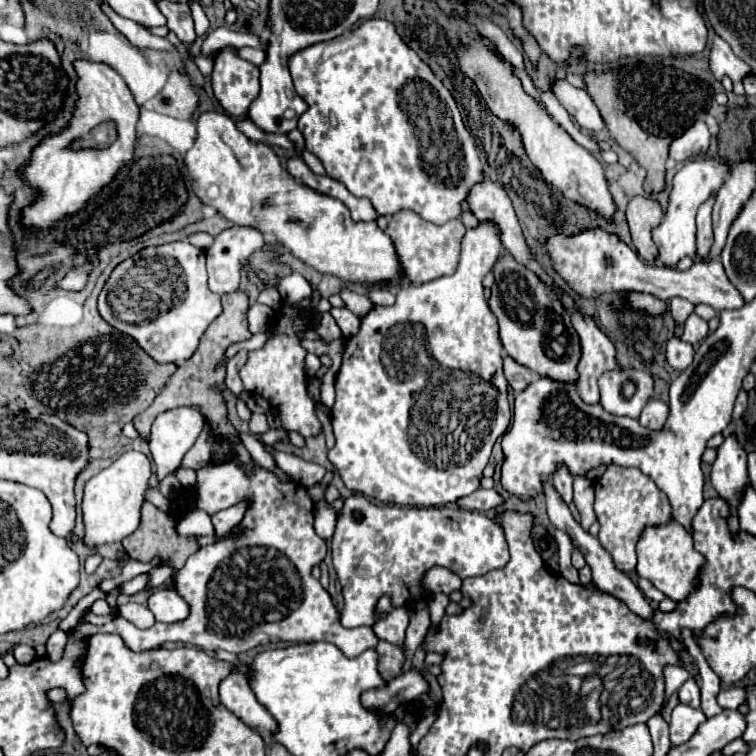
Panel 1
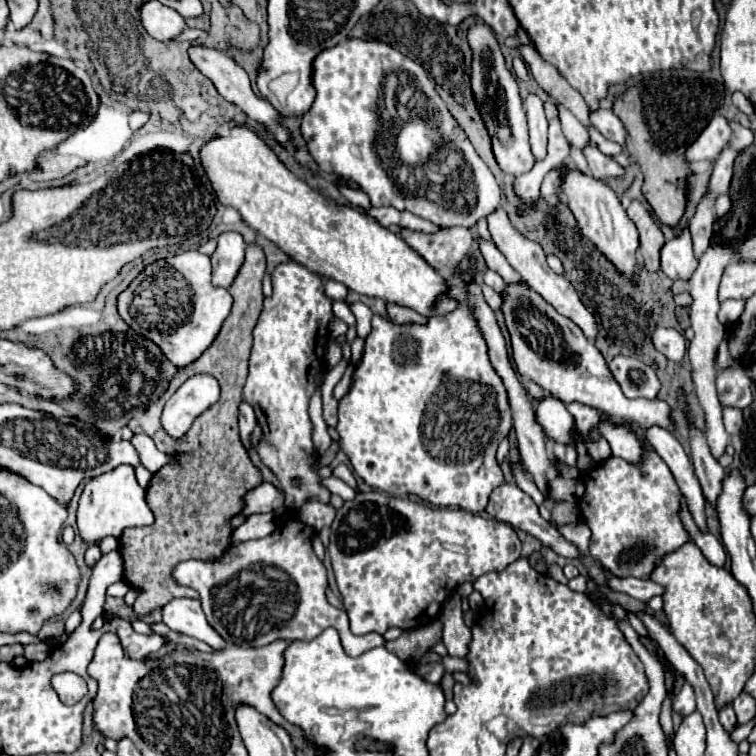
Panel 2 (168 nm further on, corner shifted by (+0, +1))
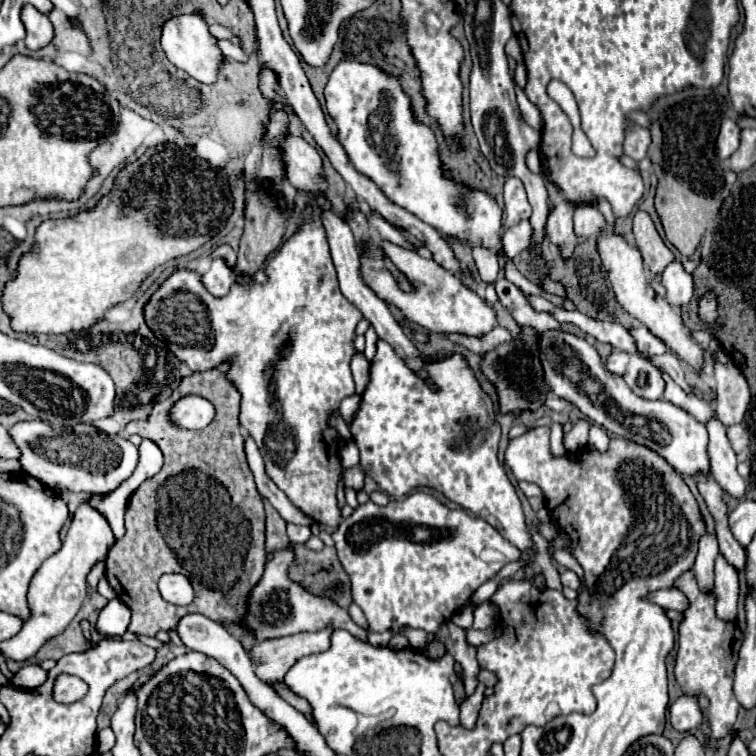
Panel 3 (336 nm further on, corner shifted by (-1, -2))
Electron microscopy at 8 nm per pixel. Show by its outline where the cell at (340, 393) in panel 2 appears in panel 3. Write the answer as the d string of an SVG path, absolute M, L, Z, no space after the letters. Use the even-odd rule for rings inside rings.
M358 394L346 396L346 398L340 402L340 414L342 414L342 418L346 420L346 424L350 424L354 412L358 410L358 404L360 404L360 396L358 396Z

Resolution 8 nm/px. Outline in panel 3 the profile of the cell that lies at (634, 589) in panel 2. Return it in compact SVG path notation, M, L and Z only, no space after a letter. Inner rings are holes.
M666 588L666 590L656 590L646 594L648 602L654 602L662 608L672 608L682 612L684 608L688 608L688 598L678 590L678 588Z

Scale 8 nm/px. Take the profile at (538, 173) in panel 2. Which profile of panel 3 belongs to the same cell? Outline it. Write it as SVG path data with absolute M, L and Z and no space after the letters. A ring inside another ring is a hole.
M508 178L506 180L506 184L504 184L504 204L506 204L506 208L522 210L522 220L530 216L528 202L526 202L526 192L524 192L524 186L520 184L518 178Z

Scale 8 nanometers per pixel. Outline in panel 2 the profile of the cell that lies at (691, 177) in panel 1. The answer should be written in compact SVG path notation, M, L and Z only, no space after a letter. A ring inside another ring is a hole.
M683 229L683 233L677 239L667 241L663 245L663 249L661 249L661 269L671 281L677 281L677 279L685 281L697 269L697 259L693 255L689 229Z

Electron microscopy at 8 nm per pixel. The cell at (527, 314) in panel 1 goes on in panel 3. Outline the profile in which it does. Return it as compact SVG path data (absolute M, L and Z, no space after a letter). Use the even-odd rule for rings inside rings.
M544 330L538 336L538 358L544 370L544 384L556 396L574 404L582 414L592 418L596 424L614 432L620 438L632 440L660 454L676 472L696 476L698 472L710 472L706 454L708 432L694 416L680 406L666 400L644 400L636 396L624 382L622 376L610 374L600 360L598 350L588 344L582 336L556 330Z

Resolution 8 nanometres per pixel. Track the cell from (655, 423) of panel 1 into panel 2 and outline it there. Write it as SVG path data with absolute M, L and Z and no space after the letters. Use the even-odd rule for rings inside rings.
M649 427L645 431L645 437L653 445L653 449L661 455L661 459L669 465L683 499L687 501L687 509L691 509L691 515L695 517L695 525L707 533L707 515L705 515L705 497L701 493L701 485L693 473L693 465L683 451L681 443L675 439L673 433L661 429L661 427Z

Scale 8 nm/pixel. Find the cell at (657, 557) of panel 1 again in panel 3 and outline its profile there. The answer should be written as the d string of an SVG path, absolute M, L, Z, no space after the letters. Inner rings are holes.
M686 570L674 586L682 590L688 598L688 608L682 612L682 620L678 624L678 656L676 656L676 680L680 682L684 694L704 694L710 700L708 706L708 720L712 728L712 738L722 738L730 734L740 704L734 696L732 684L734 684L734 666L736 656L742 646L744 634L736 620L726 622L716 616L716 594L714 590L704 594L698 586L694 570Z

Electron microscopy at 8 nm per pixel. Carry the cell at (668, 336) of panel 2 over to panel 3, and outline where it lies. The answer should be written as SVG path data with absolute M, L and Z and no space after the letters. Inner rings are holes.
M638 324L634 330L632 330L632 336L636 338L636 344L638 344L638 350L648 354L648 356L654 356L654 354L664 354L668 350L668 346L658 338L654 336L646 326Z

